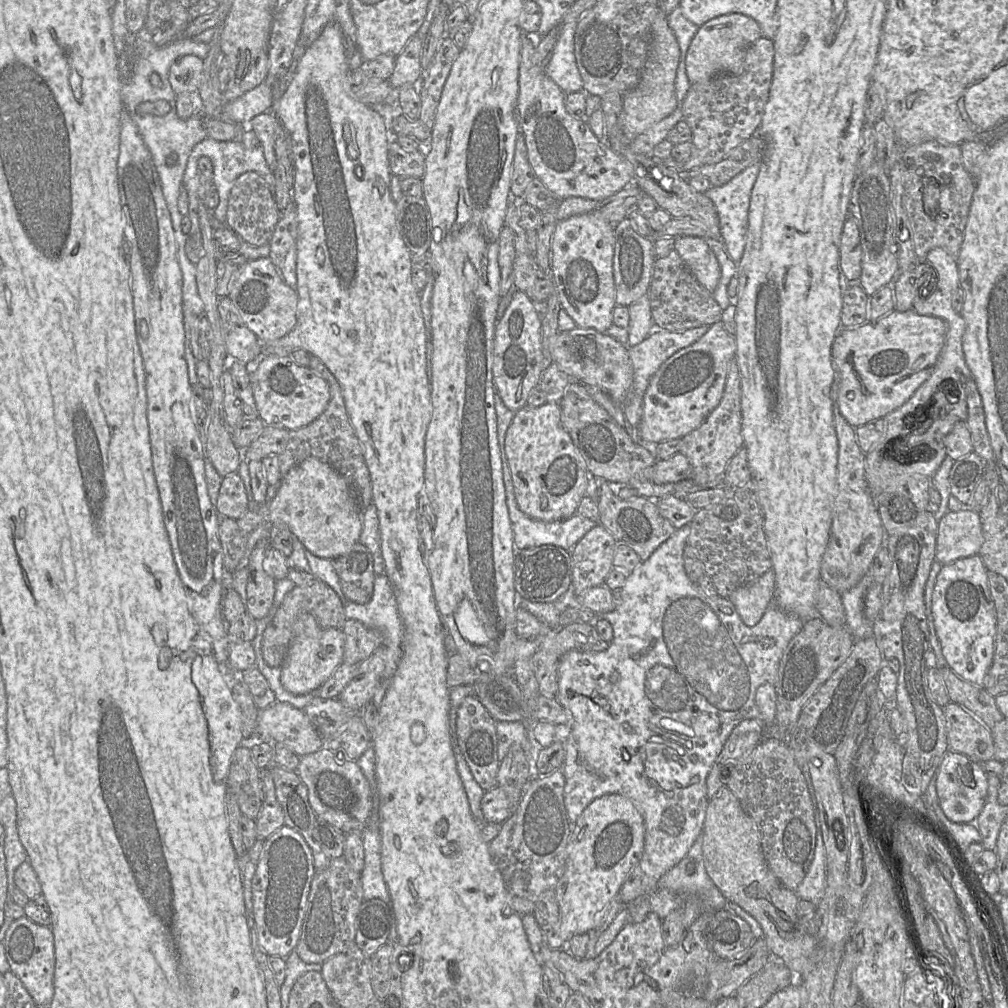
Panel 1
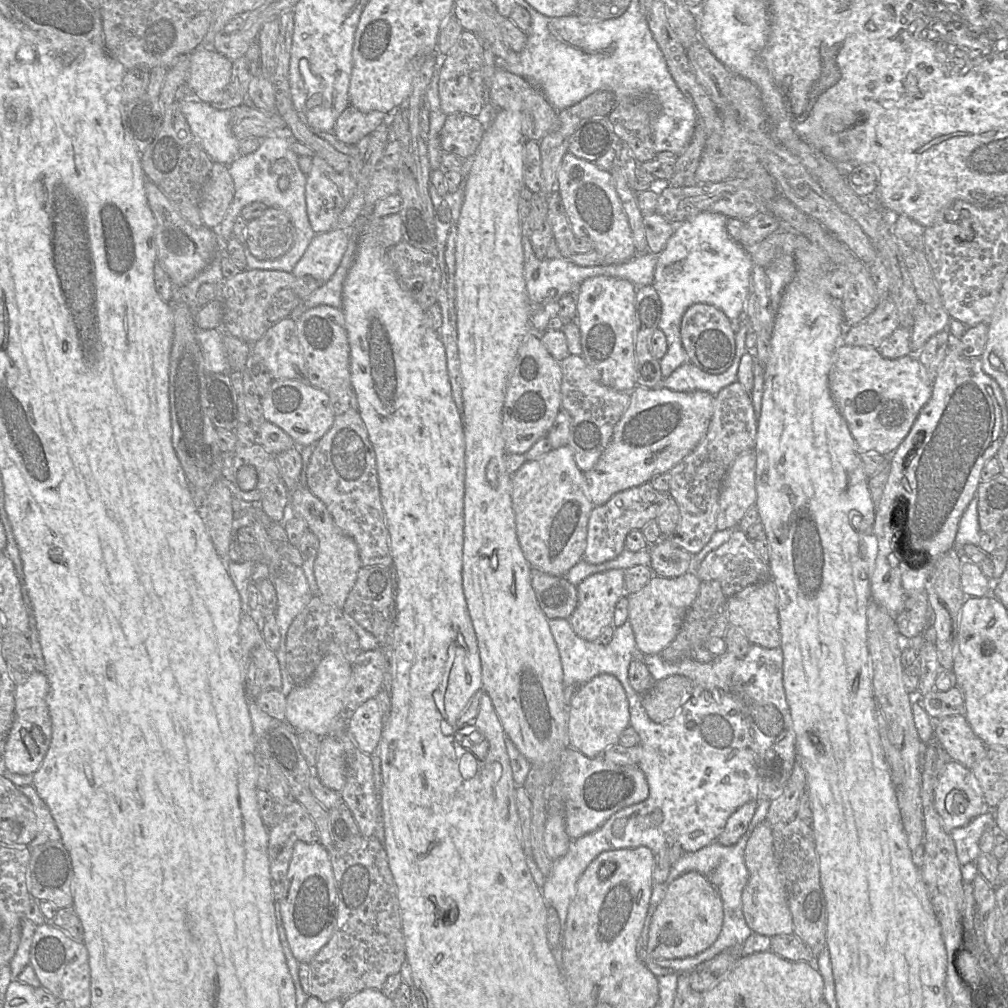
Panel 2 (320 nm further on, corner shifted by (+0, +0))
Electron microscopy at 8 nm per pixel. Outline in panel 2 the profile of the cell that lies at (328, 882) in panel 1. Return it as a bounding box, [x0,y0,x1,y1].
[307,835,406,1003]

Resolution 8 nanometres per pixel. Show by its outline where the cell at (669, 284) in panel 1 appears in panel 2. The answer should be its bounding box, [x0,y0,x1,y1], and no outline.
[680,303,735,374]

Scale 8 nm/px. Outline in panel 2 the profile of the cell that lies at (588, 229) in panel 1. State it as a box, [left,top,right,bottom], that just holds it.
[575,275,636,393]

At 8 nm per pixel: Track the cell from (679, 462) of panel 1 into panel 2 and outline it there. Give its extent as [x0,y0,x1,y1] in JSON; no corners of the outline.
[583,482,670,564]

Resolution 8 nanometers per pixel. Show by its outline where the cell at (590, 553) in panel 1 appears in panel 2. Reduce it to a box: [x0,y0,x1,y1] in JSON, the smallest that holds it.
[569,569,625,641]

